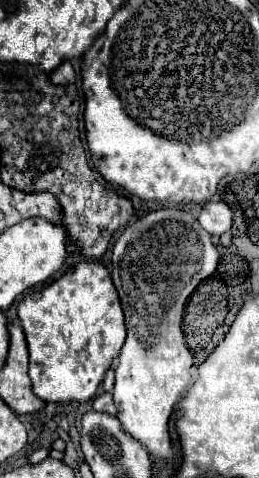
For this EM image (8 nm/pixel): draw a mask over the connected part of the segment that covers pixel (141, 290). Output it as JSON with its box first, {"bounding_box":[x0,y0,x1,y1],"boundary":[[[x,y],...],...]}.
{"bounding_box":[111,208,219,460],"boundary":[[[161,208],[145,214],[143,218],[137,218],[123,230],[123,234],[113,246],[111,274],[127,320],[127,340],[119,356],[119,364],[115,368],[113,400],[123,428],[133,438],[137,438],[151,454],[163,460],[171,460],[173,456],[167,424],[169,416],[191,382],[191,352],[185,346],[185,336],[181,330],[183,310],[187,298],[195,292],[195,288],[217,270],[217,262],[219,252],[211,242],[211,234],[201,228],[197,218],[189,210],[181,208]]]}

